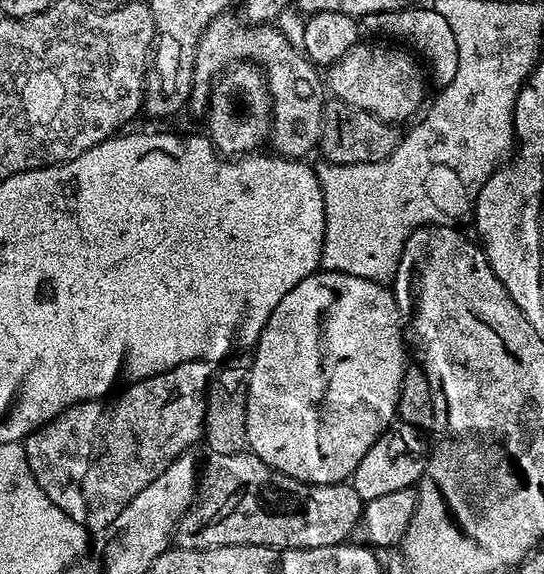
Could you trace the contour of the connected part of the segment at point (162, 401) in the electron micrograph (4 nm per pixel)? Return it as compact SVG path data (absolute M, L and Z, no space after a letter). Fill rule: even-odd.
M202 359L186 361L157 375L129 382L129 387L121 386L115 393L87 399L85 403L75 403L38 430L31 431L22 442L30 473L42 493L46 493L46 497L50 497L50 501L54 501L62 513L78 521L78 525L85 527L89 533L104 531L123 507L138 497L138 493L142 493L150 481L154 481L154 477L161 475L196 442L201 442L208 408L208 388L213 378L208 367L211 366Z

